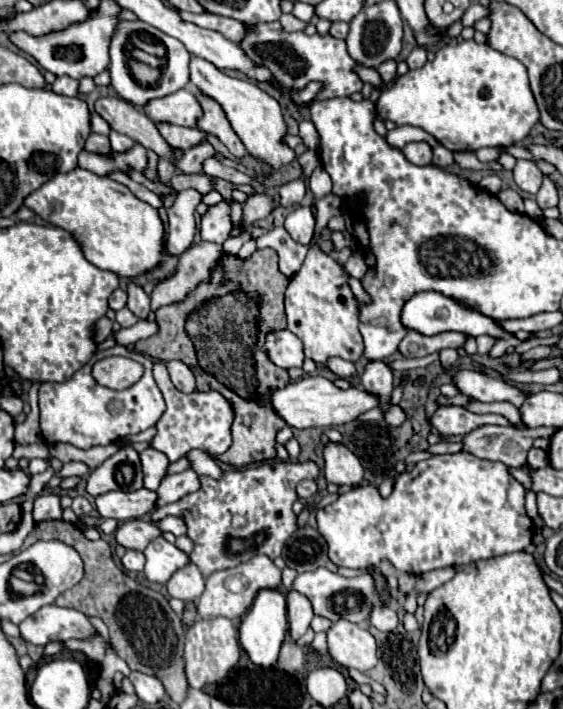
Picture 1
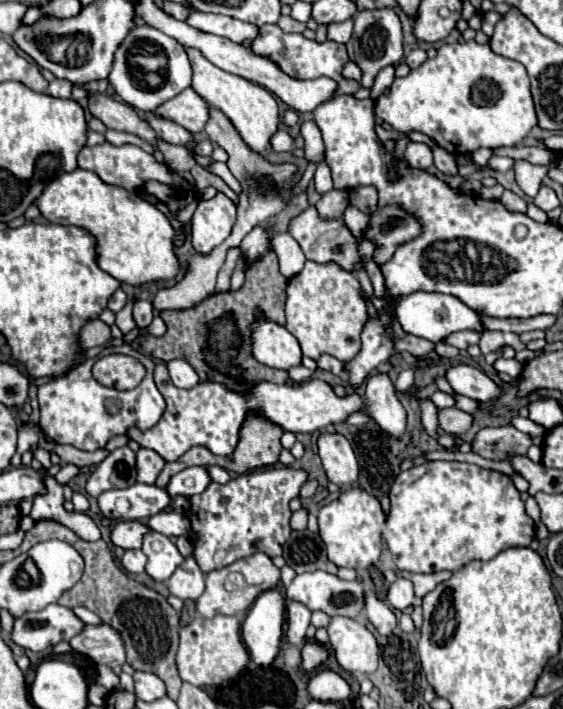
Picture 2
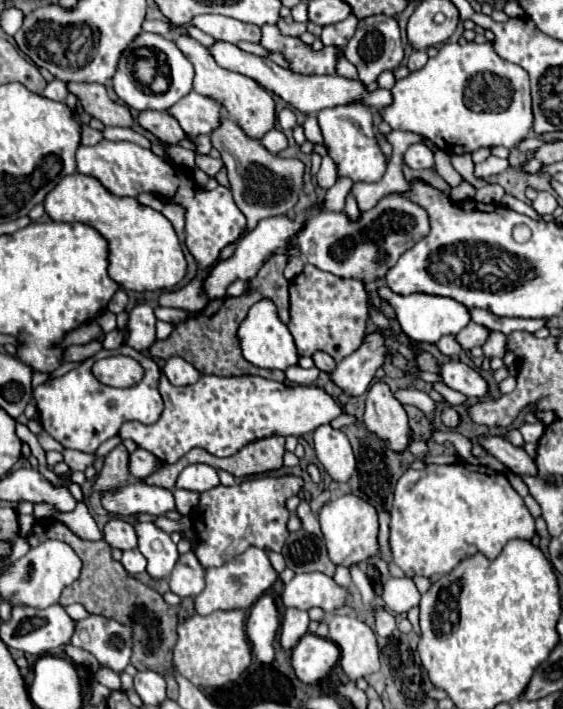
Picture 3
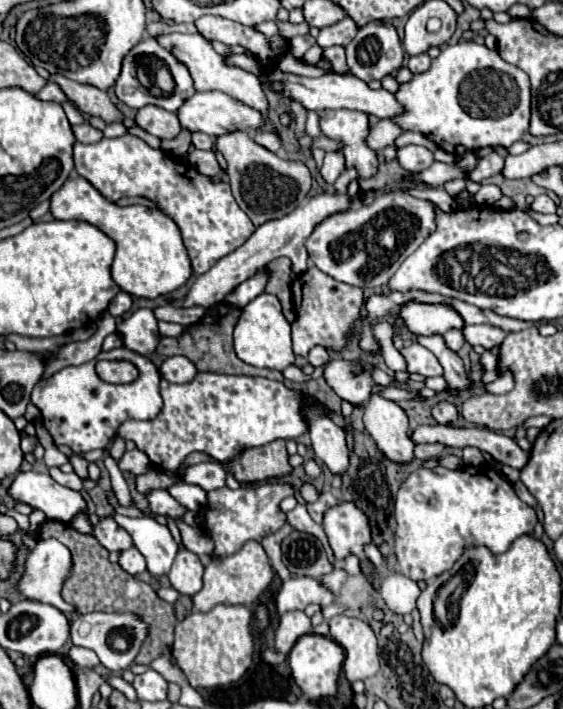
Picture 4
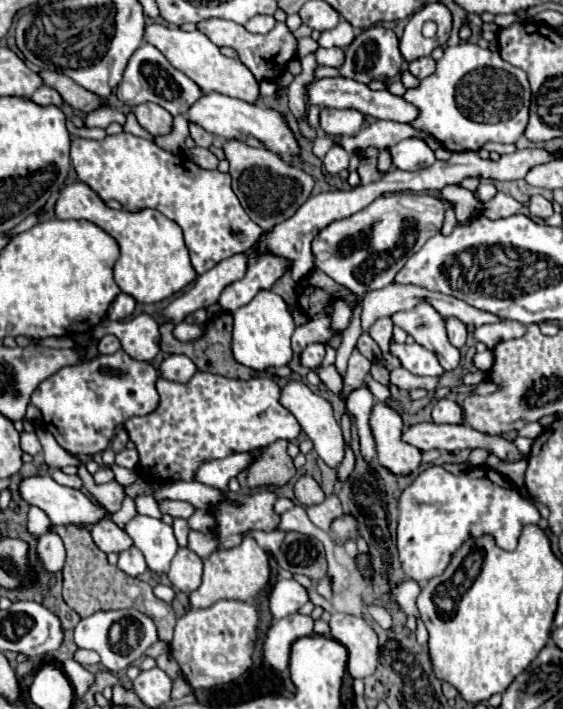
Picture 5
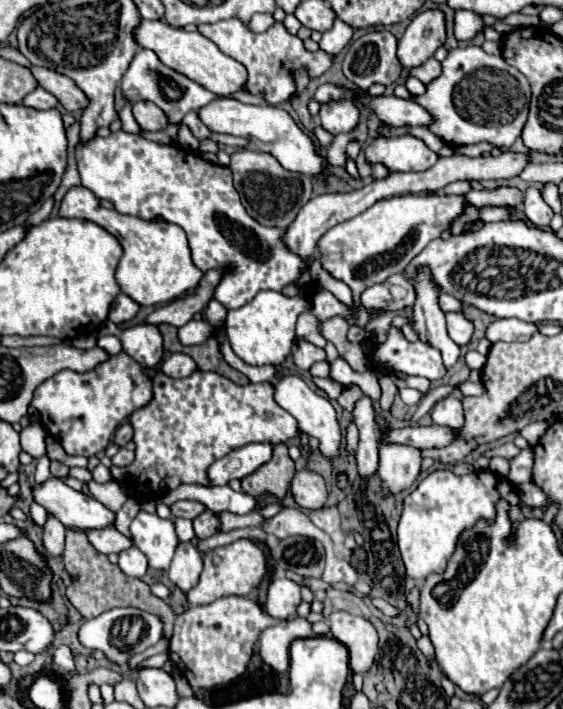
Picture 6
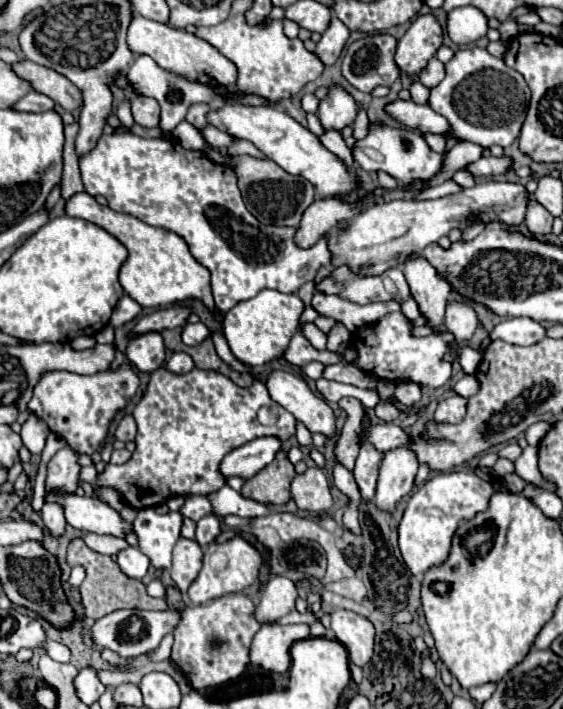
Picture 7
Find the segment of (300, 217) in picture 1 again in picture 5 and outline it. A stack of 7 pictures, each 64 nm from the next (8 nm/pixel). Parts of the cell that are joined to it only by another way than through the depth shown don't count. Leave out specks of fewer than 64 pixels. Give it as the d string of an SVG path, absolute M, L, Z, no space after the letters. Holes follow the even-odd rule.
M394 192L378 196L360 212L334 220L318 232L312 240L314 266L338 284L350 288L358 300L362 300L364 292L392 284L396 272L406 264L408 256L416 254L428 238L442 230L446 206L452 204L426 192Z

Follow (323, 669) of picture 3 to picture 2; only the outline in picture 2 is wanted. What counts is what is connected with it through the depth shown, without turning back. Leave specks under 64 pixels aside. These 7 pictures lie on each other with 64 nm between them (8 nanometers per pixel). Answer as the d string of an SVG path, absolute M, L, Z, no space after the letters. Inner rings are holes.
M308 640L302 648L302 670L312 672L316 666L320 666L328 658L328 648L322 644L316 644L316 640Z

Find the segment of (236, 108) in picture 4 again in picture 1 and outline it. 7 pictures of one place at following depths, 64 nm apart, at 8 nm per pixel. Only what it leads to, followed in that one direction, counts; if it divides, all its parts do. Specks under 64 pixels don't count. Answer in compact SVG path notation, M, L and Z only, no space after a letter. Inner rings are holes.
M182 88L164 98L154 98L146 102L144 110L146 110L146 116L154 124L168 122L168 124L192 128L196 126L196 120L200 118L200 104L188 88Z

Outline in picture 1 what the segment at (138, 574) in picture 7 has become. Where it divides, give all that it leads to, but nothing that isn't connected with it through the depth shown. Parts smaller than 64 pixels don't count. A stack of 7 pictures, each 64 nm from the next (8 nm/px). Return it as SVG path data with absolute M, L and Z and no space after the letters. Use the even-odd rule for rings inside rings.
M128 550L122 558L122 566L132 572L140 572L144 568L144 554L138 550Z

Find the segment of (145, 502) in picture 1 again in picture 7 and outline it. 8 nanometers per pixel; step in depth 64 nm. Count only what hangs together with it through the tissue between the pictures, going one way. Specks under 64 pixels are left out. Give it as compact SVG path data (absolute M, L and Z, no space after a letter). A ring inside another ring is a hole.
M190 496L184 500L184 506L180 508L180 514L194 522L198 522L200 518L204 518L210 512L212 512L212 506L204 496Z

